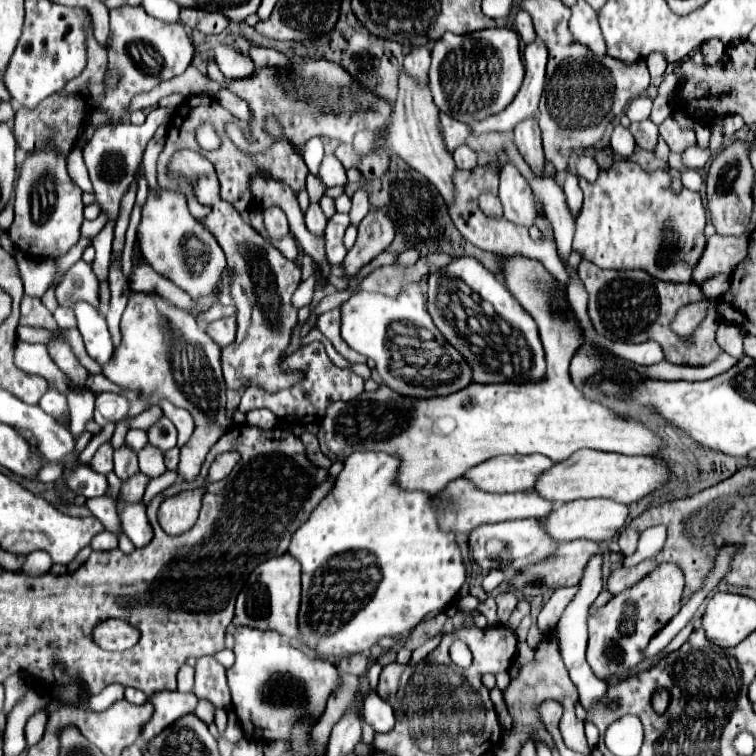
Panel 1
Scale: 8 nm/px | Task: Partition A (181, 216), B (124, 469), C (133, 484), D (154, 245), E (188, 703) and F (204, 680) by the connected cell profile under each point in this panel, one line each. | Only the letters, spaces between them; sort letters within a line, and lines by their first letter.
A D
B
C
E
F

